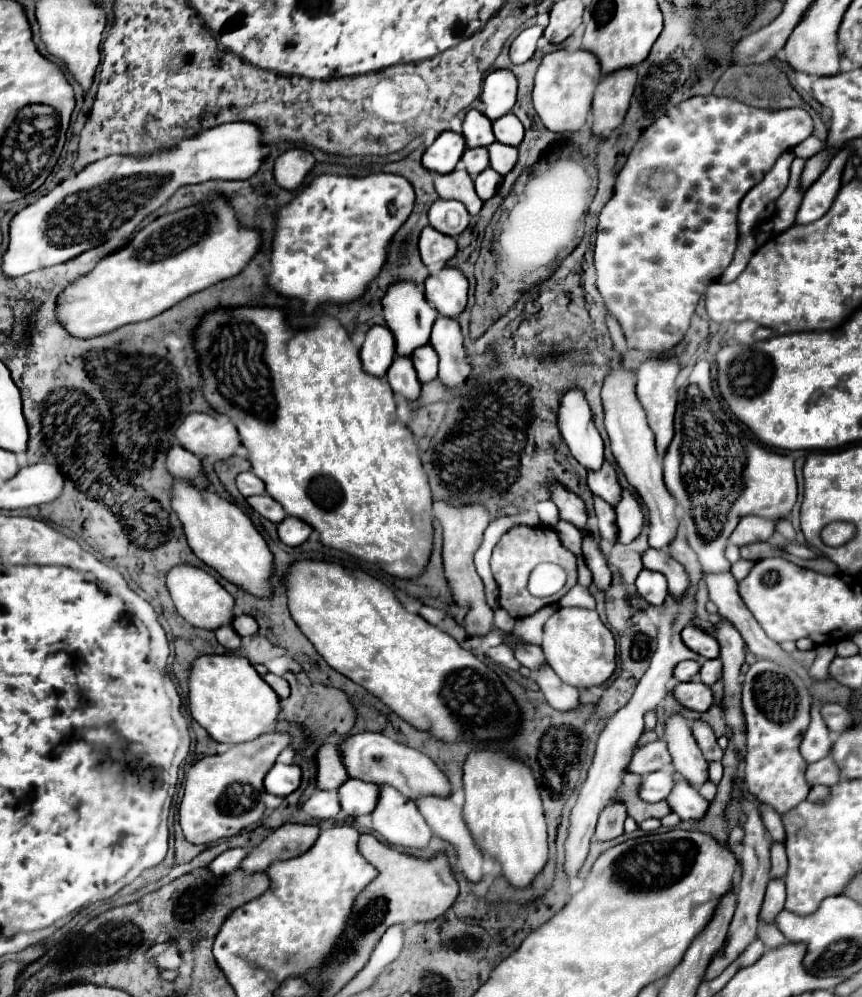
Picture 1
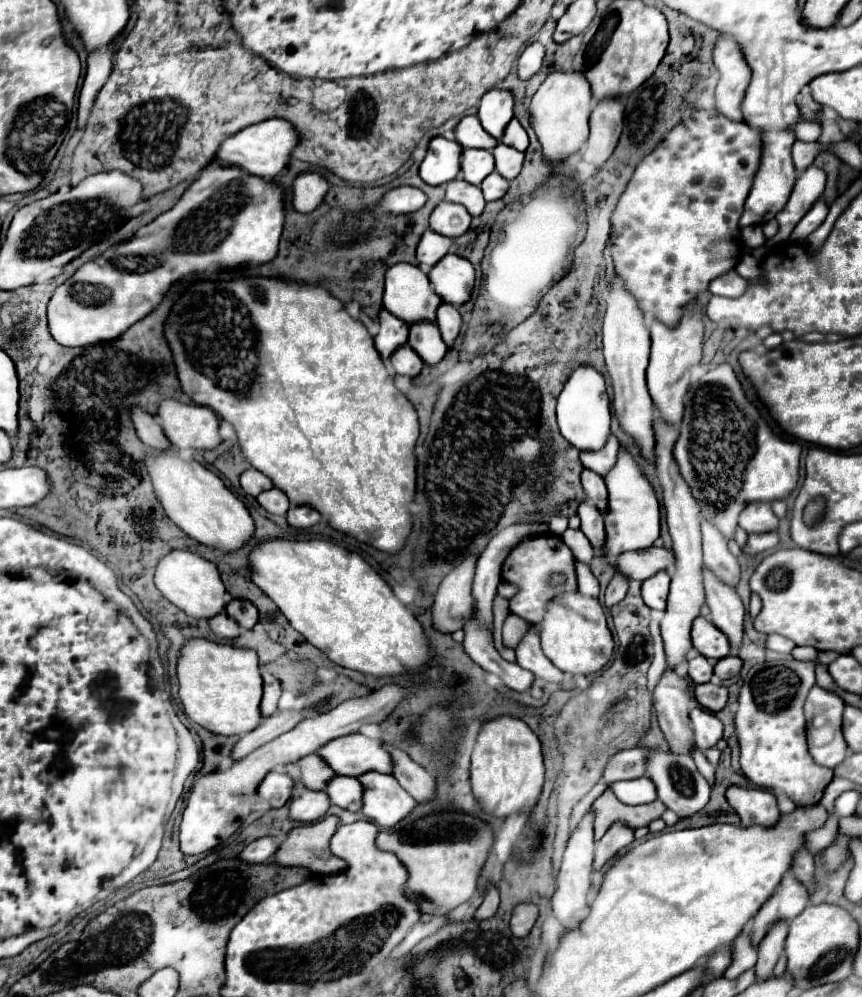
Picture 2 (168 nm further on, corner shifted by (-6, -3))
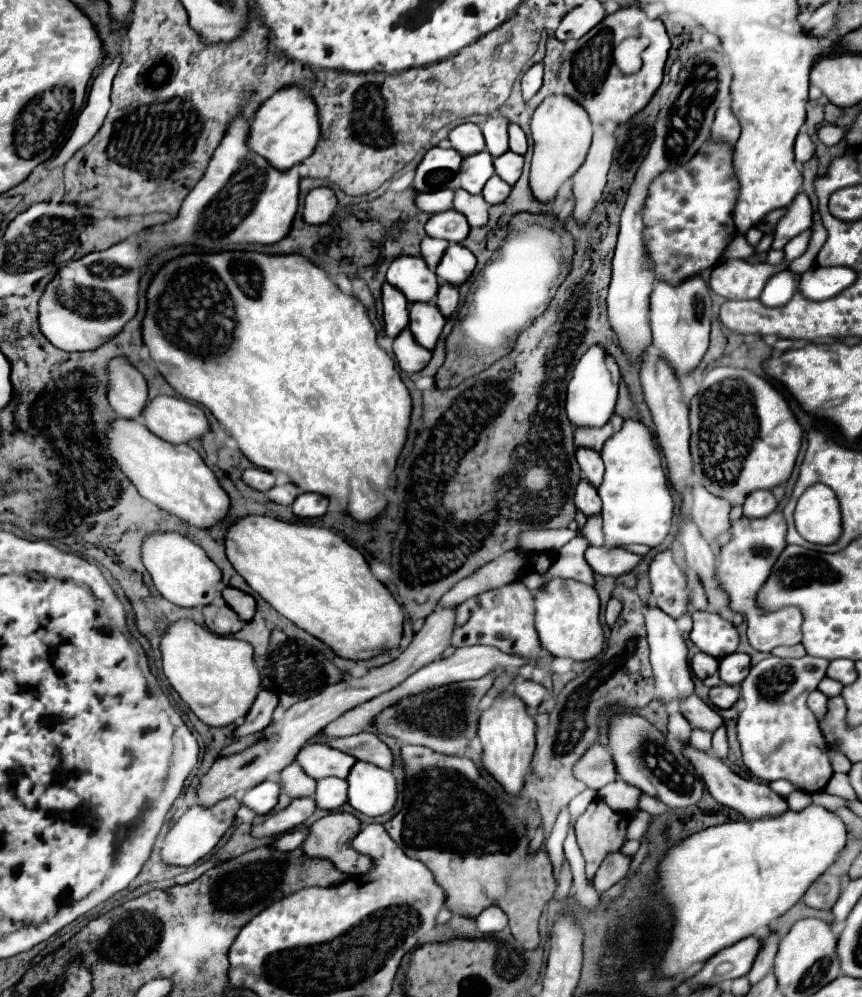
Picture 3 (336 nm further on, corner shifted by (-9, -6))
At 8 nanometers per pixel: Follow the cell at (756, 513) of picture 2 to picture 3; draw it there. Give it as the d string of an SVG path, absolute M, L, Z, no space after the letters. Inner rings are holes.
M756 491L750 493L744 501L744 517L748 519L764 519L774 513L778 507L772 491Z

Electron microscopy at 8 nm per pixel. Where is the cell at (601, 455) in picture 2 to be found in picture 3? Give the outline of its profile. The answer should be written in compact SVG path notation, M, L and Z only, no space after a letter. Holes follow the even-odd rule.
M612 415L612 421L608 421L608 425L600 427L600 429L576 429L574 431L574 443L576 447L582 447L582 449L592 449L596 453L602 453L602 447L604 443L620 431L624 419L620 415Z

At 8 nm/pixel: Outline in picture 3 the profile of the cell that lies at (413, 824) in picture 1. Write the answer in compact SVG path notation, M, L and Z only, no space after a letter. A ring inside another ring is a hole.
M358 761L346 781L348 803L368 817L390 813L398 801L398 783L394 775L372 763Z

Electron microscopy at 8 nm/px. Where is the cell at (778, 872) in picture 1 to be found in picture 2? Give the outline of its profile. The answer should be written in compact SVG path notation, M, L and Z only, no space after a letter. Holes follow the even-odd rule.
M793 872L785 874L775 894L767 900L767 904L757 912L757 916L751 922L751 942L753 948L761 944L761 938L769 932L769 926L773 926L779 920L793 920L809 902L809 892L803 884L799 884L793 878Z

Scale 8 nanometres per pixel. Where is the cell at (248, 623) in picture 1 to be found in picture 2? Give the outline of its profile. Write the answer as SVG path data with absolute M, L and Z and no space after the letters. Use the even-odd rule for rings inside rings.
M235 598L235 600L229 600L225 604L225 612L235 618L243 628L253 628L259 614L257 614L257 608L249 602L249 600L241 600L241 598Z

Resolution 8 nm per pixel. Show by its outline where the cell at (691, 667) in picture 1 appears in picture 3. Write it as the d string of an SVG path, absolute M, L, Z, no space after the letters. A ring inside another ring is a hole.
M696 653L690 665L692 665L692 671L698 679L706 679L706 677L718 673L718 663L720 661L716 657L710 657L706 653Z

